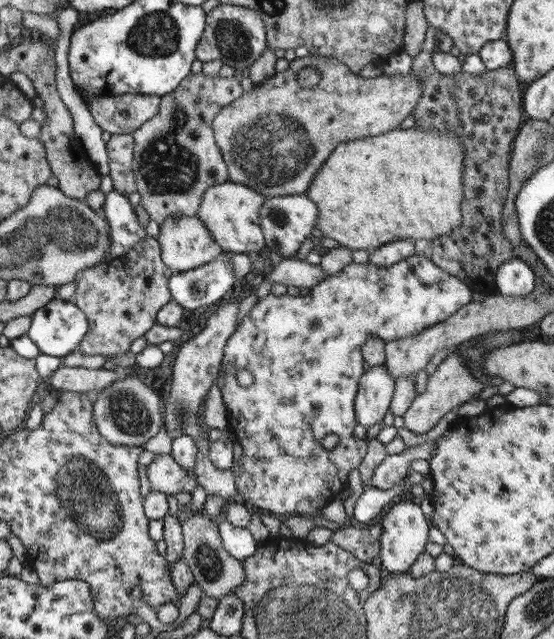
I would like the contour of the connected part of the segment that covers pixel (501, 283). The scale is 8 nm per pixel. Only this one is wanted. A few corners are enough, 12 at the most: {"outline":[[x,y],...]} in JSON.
{"outline":[[518,257],[500,265],[494,293],[528,295],[534,273]]}

